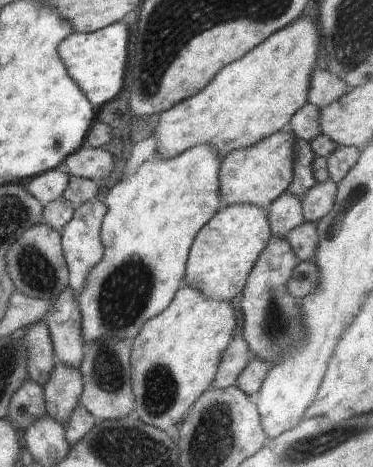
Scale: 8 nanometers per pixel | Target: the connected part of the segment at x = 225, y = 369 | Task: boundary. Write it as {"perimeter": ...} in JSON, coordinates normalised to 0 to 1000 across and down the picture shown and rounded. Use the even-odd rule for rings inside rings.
{"perimeter":[[[635,707],[598,752],[571,827],[611,829],[625,824],[673,764],[670,741],[646,709]]]}

